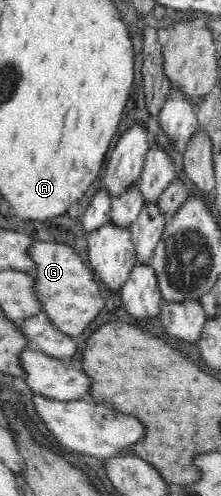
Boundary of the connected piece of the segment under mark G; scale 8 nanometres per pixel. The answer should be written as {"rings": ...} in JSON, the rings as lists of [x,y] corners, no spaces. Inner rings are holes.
{"rings":[[[35,240],[25,248],[25,255],[33,263],[33,268],[26,274],[30,276],[30,290],[33,291],[33,299],[37,299],[37,306],[41,307],[41,314],[45,314],[45,319],[49,319],[49,323],[57,327],[57,331],[65,333],[68,337],[81,336],[105,306],[101,286],[97,283],[93,271],[85,266],[85,262],[73,247],[61,242]]]}

